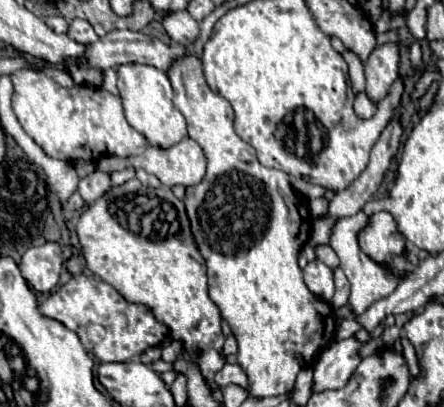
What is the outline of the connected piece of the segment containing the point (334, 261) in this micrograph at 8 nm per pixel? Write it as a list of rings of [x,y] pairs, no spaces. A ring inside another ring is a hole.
[[[317,246],[317,248],[315,248],[315,254],[317,254],[317,258],[319,258],[323,264],[327,264],[331,270],[335,270],[335,268],[339,266],[339,258],[337,258],[337,254],[333,252],[331,246]]]

